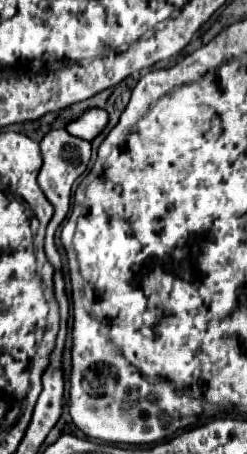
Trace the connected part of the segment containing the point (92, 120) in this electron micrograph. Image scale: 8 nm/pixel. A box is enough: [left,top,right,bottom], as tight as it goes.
[65,108,109,140]

